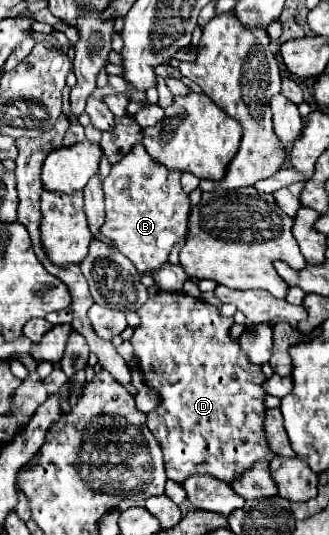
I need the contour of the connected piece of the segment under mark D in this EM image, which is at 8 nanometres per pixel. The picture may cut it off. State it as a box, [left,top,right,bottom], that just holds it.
[131,290,273,482]

